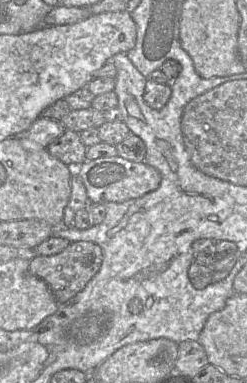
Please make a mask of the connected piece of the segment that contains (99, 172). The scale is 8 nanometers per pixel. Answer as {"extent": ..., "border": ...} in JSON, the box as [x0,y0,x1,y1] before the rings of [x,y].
{"extent":[75,156,161,203],"border":[[[119,156],[86,160],[80,166],[75,167],[75,172],[83,182],[91,203],[121,203],[140,198],[156,190],[161,183],[161,175],[154,167],[146,162],[132,162]]]}

